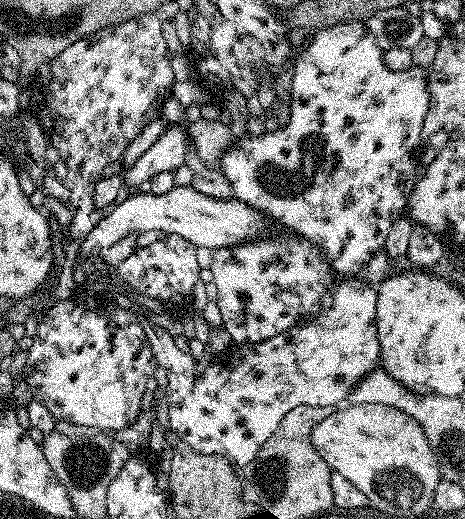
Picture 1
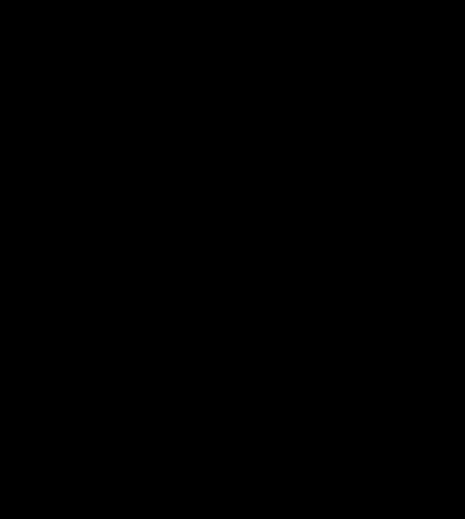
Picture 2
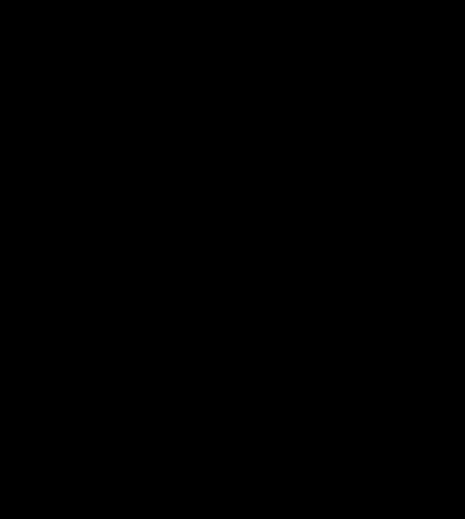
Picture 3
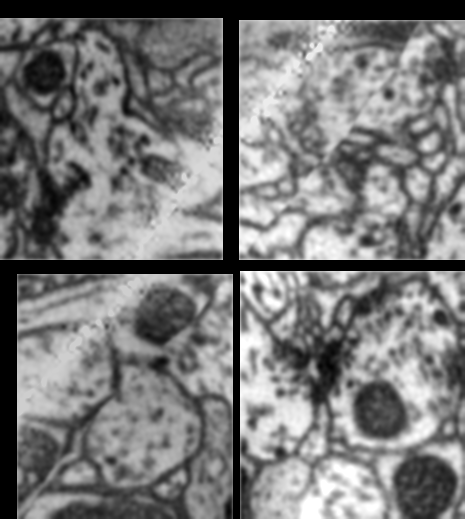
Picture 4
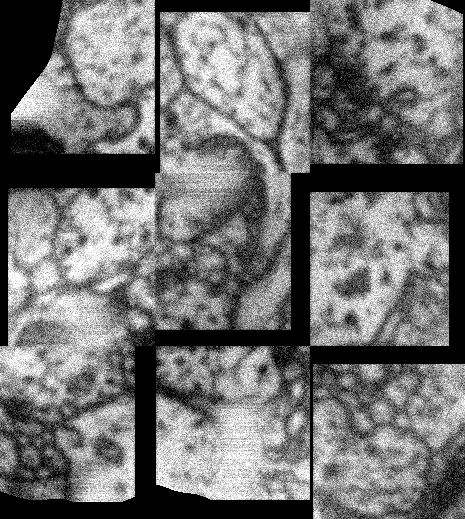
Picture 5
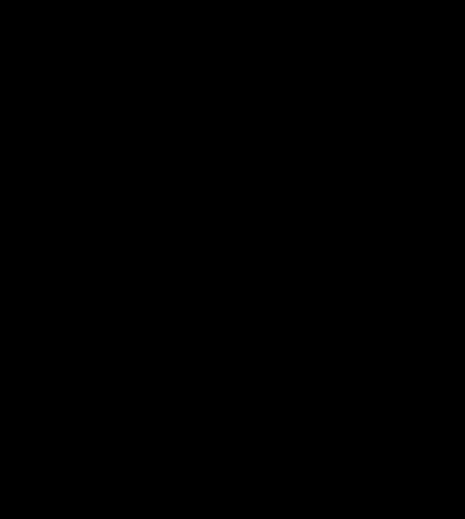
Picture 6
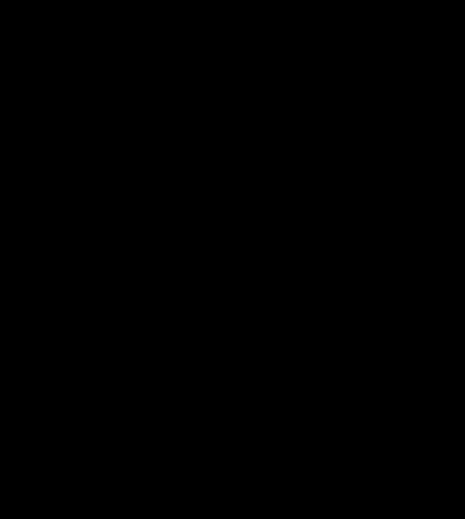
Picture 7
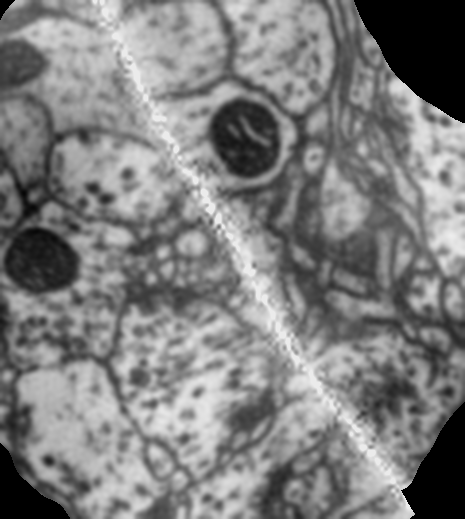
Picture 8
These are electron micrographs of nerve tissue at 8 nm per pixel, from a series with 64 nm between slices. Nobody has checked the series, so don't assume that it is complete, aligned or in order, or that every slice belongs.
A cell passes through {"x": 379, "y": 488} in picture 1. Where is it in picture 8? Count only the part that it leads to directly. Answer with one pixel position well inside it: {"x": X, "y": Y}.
{"x": 165, "y": 47}

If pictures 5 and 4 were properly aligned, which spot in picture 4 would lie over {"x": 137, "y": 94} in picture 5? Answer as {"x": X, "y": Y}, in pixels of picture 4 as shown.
{"x": 196, "y": 403}

